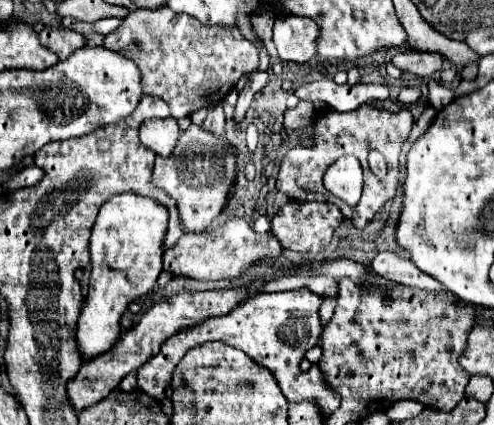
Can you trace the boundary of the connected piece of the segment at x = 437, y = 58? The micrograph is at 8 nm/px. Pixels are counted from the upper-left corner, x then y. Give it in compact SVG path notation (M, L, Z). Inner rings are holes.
M399 51L391 59L391 63L401 71L409 71L419 77L427 77L433 75L435 71L441 71L443 61L445 61L443 55L427 53L427 51Z

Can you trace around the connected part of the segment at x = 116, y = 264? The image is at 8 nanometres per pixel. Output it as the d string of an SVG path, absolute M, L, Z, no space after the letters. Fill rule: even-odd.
M121 193L113 195L101 207L91 237L91 279L83 301L75 337L79 343L79 357L91 361L107 351L113 341L121 337L121 317L129 303L153 289L163 269L161 241L167 231L167 209L153 199Z

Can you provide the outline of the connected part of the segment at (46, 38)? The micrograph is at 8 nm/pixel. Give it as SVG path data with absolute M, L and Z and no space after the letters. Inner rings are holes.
M45 27L39 33L39 41L43 47L57 53L59 59L67 59L75 49L85 45L85 39L81 33L73 29L59 29L59 27Z

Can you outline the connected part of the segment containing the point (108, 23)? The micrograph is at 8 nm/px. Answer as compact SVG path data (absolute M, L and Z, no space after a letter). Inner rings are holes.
M111 17L111 19L99 19L97 23L93 23L93 27L95 27L95 31L99 31L101 35L109 35L113 29L117 29L117 27L121 25L121 21L123 21L123 19L115 19L115 17Z

